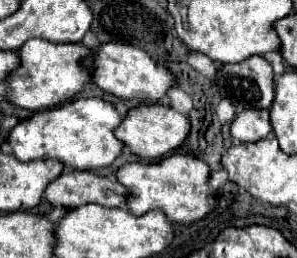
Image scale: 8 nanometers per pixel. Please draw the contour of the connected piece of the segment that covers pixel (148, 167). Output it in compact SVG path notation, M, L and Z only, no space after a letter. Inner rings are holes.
M172 154L152 164L124 164L118 170L116 178L130 190L128 210L134 216L142 216L148 210L162 210L172 222L192 224L202 220L218 204L218 192L212 192L208 186L208 164L198 158L192 158L190 154Z

